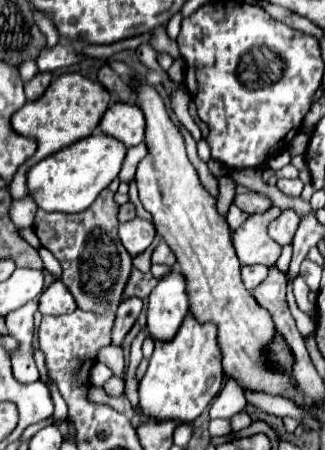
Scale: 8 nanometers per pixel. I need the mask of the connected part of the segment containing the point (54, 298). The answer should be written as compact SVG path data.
M54 280L42 294L40 294L40 304L38 310L42 314L52 314L52 316L60 316L60 314L70 314L76 310L76 302L72 298L72 294L68 292L68 288L60 282Z

